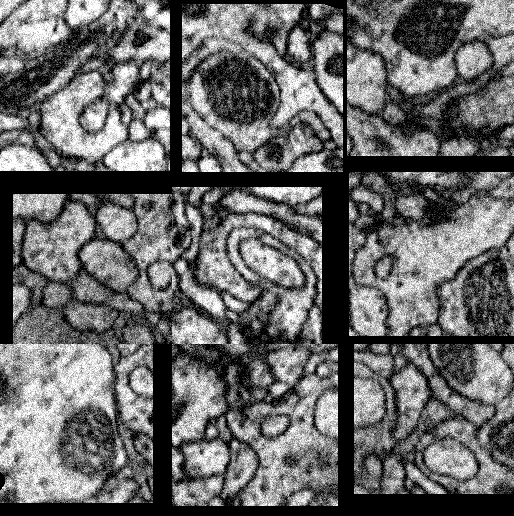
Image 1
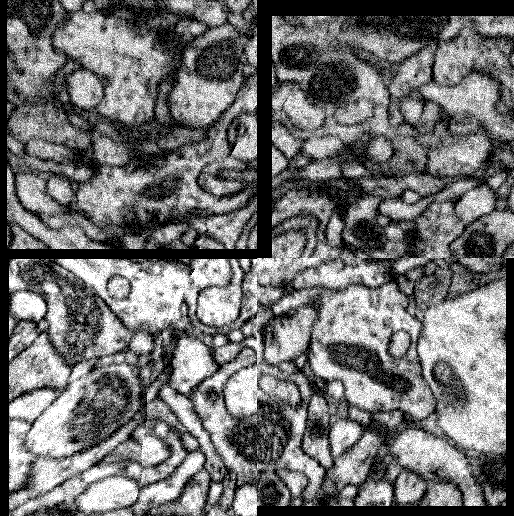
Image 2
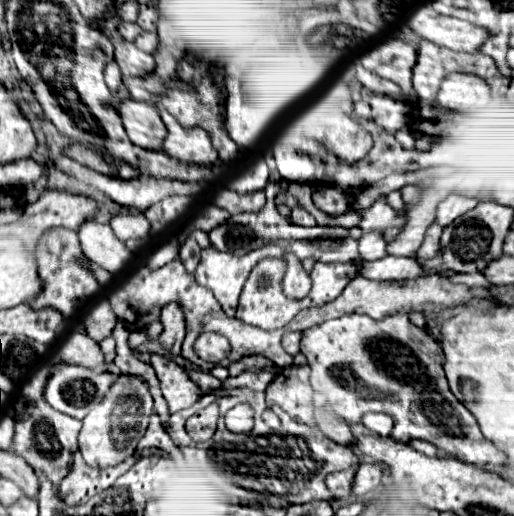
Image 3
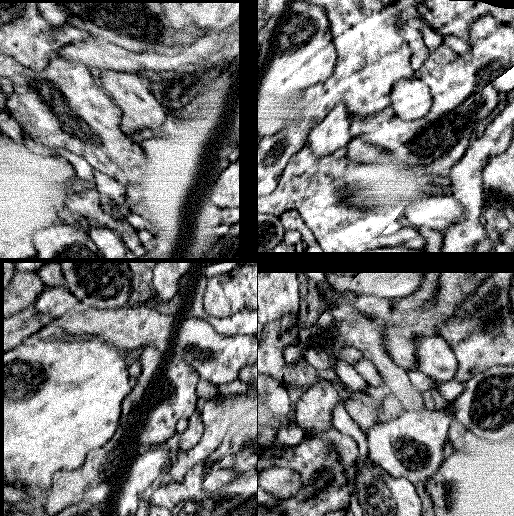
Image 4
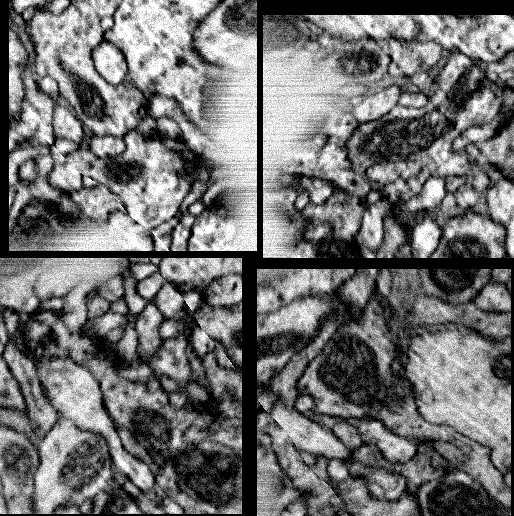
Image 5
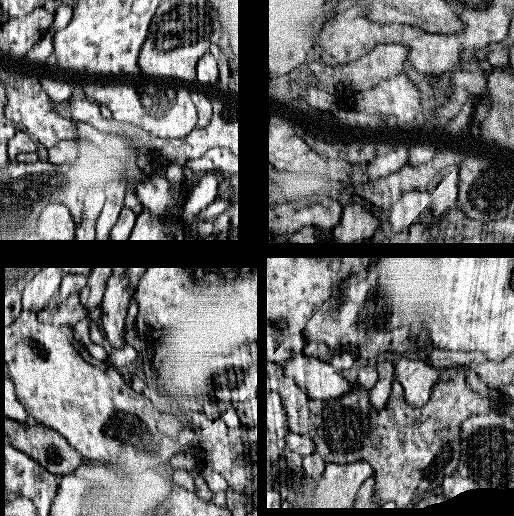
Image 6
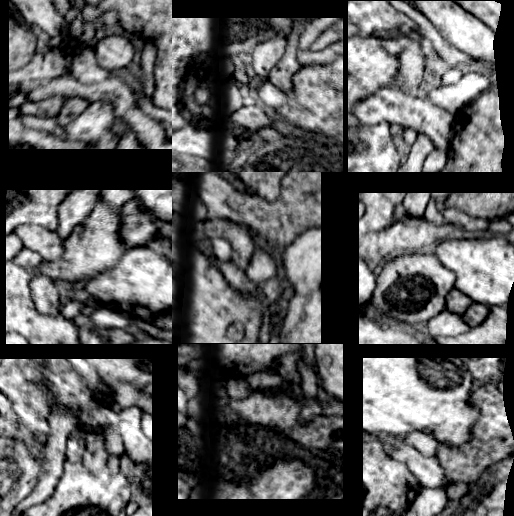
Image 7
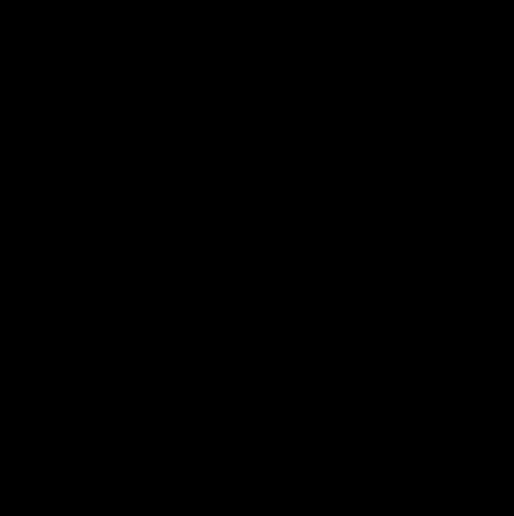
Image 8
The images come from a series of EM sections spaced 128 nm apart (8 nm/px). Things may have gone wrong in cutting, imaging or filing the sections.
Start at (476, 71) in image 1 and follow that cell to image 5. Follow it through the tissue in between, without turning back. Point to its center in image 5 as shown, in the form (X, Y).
(110, 61)

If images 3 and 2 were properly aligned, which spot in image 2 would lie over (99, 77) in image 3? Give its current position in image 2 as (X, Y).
(63, 55)

